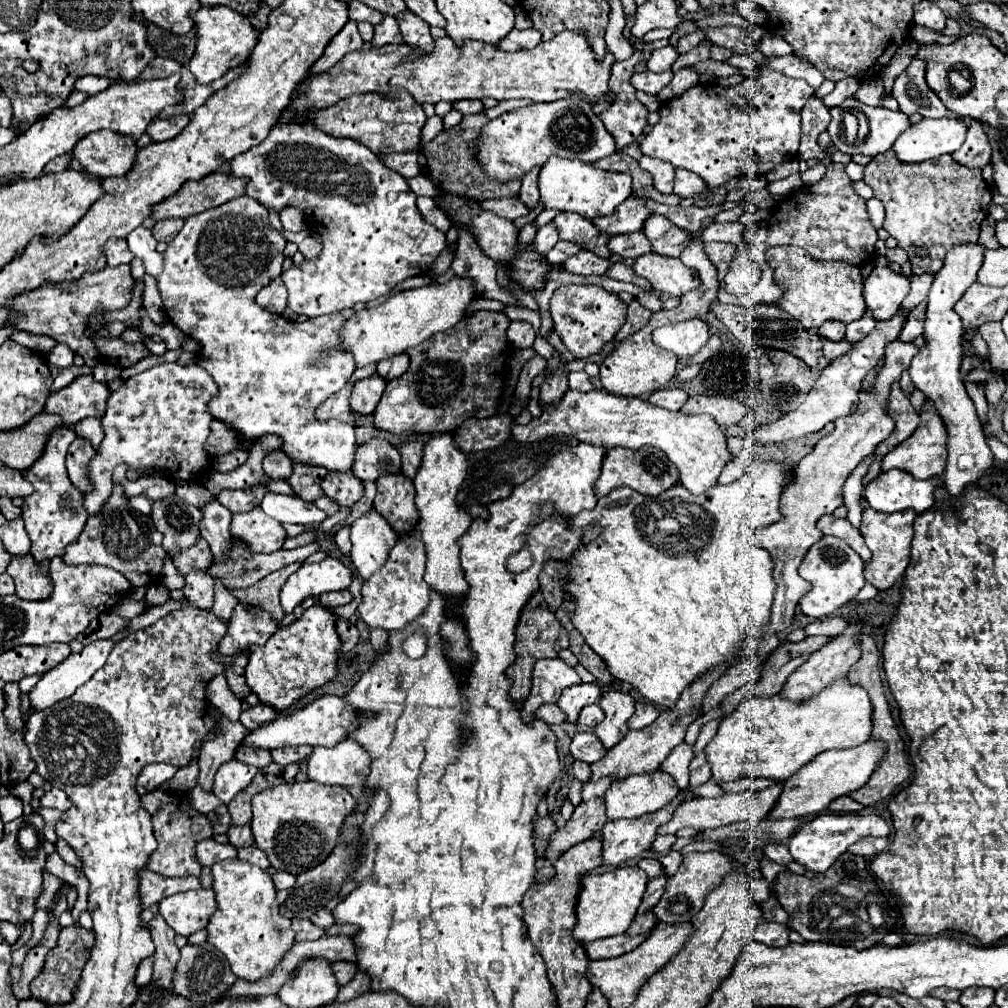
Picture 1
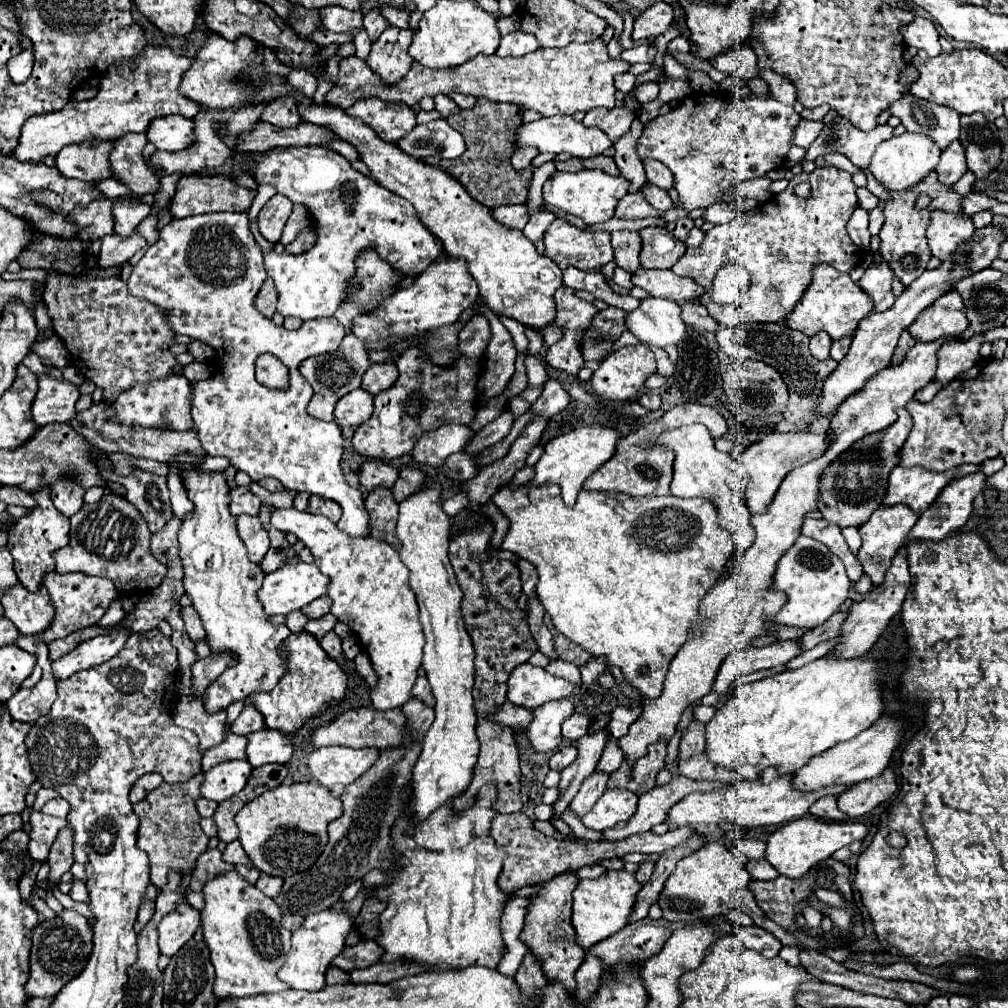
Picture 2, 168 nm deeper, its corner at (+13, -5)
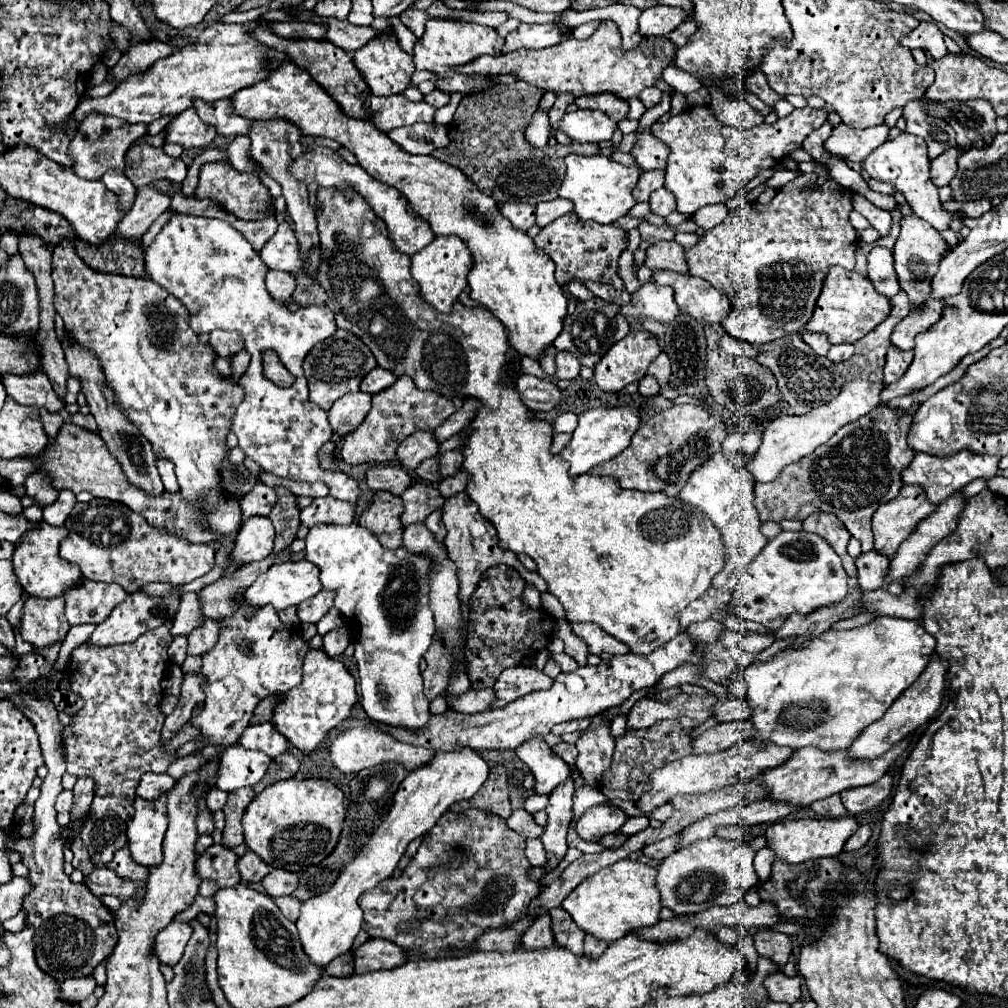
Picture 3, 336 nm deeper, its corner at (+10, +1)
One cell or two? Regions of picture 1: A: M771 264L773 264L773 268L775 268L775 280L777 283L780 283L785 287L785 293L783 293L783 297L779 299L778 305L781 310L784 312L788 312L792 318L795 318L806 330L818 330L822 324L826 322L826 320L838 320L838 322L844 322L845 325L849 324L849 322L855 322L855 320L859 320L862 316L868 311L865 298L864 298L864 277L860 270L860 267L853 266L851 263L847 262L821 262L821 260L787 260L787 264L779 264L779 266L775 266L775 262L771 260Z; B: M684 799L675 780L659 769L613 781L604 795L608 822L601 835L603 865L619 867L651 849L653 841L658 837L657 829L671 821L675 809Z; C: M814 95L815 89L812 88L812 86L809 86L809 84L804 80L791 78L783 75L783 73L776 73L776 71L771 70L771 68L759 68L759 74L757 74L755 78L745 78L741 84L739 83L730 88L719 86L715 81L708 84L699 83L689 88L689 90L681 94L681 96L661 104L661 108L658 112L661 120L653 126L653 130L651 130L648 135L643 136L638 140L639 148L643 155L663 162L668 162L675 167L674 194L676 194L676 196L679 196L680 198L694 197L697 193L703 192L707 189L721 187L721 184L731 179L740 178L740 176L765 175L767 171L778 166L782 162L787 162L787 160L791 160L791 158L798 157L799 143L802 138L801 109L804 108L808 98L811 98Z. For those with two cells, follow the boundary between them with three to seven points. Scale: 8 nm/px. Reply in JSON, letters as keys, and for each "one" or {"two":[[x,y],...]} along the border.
{"A":"one","B":{"two":[[680,793],[660,809],[653,812],[631,819],[621,818],[608,821]]},"C":{"two":[[675,167],[683,167],[693,171],[707,188]]}}

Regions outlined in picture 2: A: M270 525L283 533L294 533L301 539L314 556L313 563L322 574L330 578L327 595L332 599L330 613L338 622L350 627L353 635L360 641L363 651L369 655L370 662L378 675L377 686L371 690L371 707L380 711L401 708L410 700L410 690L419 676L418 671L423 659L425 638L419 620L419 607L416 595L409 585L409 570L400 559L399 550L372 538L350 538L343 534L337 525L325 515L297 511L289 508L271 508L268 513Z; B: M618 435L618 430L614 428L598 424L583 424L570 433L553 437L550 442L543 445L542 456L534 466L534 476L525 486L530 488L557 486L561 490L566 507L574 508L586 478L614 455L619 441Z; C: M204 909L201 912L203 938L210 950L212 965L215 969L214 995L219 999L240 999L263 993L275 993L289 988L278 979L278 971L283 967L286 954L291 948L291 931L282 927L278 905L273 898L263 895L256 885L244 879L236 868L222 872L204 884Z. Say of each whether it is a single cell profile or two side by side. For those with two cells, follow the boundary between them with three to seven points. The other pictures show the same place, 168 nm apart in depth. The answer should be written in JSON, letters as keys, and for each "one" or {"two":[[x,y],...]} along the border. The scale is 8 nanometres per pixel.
{"A":"one","B":"one","C":"one"}

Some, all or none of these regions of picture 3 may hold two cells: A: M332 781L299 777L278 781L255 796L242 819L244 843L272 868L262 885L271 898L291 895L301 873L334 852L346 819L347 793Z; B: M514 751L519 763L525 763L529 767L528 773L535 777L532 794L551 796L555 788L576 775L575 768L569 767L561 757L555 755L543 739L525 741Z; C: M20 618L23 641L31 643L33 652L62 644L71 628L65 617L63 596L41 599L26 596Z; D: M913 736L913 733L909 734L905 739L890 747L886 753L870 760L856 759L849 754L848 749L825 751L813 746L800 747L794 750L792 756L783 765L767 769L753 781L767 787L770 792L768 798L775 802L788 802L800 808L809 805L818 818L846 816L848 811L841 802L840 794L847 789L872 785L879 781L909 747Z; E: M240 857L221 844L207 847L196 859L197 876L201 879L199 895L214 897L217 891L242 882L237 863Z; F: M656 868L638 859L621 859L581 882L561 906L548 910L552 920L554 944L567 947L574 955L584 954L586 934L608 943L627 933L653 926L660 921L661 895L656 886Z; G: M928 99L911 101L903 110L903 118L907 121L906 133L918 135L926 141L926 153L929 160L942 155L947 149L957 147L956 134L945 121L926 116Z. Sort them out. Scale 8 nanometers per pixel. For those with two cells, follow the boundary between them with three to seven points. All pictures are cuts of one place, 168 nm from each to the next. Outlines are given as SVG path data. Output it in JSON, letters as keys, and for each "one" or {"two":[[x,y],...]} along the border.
{"A":{"two":[[272,869],[283,868],[300,873]]},"B":"one","C":"one","D":{"two":[[839,794],[834,793],[823,797],[809,805]]},"E":"one","F":{"two":[[559,906],[572,920],[586,933]]},"G":"one"}

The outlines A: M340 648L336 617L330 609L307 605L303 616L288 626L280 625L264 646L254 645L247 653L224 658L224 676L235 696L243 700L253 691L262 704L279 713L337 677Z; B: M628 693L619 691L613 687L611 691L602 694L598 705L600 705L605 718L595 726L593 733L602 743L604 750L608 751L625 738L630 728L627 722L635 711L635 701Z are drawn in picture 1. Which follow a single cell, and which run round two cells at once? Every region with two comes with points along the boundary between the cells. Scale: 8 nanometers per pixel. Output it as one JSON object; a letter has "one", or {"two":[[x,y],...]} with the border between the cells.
{"A":{"two":[[247,653],[247,662],[243,676],[246,684],[252,690]]},"B":"one"}

